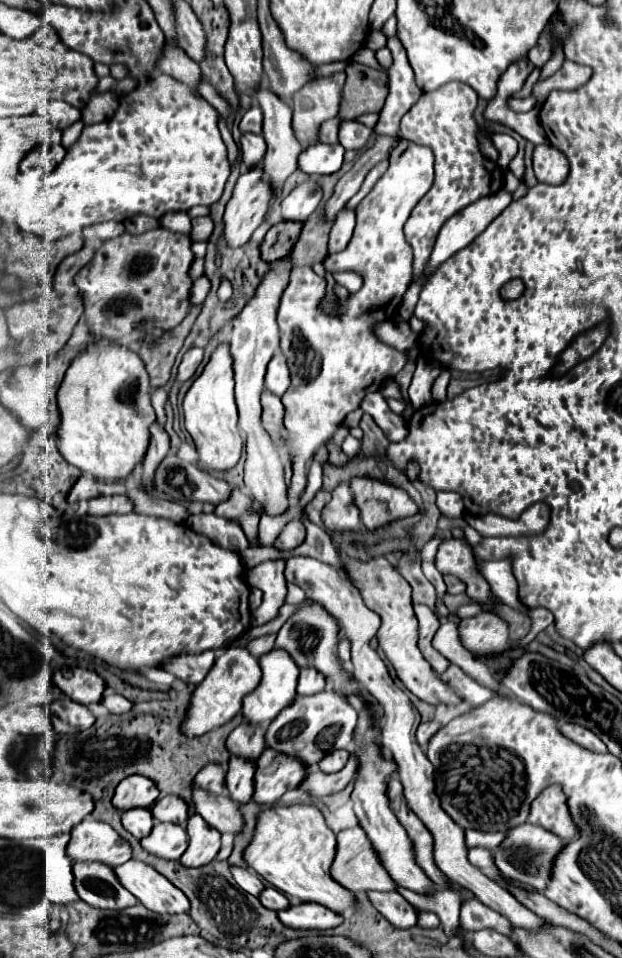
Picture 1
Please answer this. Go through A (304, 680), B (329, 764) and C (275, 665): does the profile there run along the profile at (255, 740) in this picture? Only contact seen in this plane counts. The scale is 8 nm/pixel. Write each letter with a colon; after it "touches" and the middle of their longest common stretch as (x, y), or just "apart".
A: apart
B: apart
C: touches (254, 724)

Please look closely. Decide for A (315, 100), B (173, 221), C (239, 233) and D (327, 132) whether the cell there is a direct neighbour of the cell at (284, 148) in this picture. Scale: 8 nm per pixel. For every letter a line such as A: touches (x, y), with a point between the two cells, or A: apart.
A: touches (293, 127)
B: apart
C: touches (268, 179)
D: apart

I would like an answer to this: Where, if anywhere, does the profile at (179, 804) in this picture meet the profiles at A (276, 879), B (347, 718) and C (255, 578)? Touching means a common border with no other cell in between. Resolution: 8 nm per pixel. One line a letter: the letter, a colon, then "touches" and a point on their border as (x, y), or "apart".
A: apart
B: apart
C: apart

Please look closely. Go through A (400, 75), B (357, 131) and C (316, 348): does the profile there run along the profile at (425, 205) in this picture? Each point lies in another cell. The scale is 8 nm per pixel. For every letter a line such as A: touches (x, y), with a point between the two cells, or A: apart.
A: touches (407, 112)
B: apart
C: touches (416, 204)

